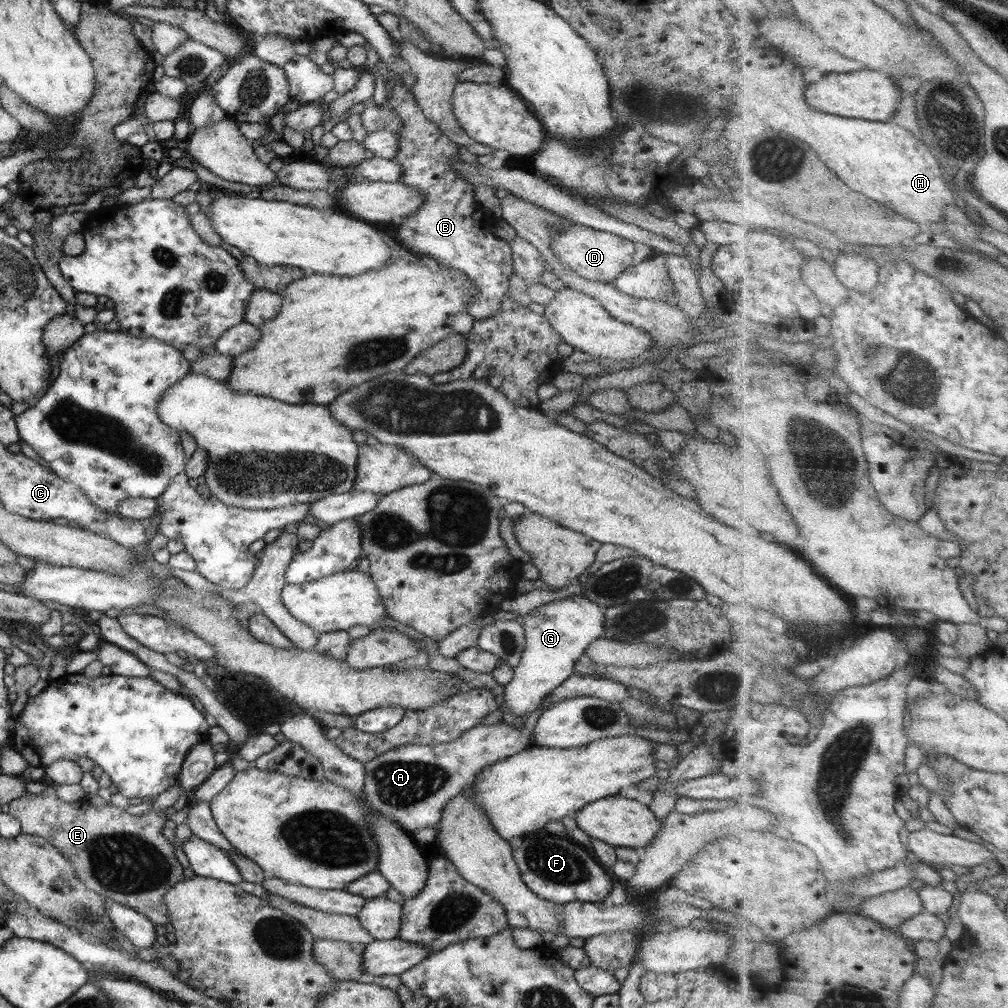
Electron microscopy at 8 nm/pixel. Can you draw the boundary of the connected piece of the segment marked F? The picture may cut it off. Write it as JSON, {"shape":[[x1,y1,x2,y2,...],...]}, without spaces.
{"shape":[[540,836,536,840,521,838,516,843,516,850,514,845,513,857,526,886,538,896,559,905,574,901,602,903,612,891,615,877,587,848,565,836]]}

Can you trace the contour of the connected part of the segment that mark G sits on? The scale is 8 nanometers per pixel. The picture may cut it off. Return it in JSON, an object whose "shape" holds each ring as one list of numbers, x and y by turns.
{"shape":[[572,595,565,600,538,606,521,618,526,639,525,649,520,664,513,668,515,673,511,681,504,686,505,707,512,714,524,718,533,713,548,694,576,674,574,664,578,658,593,640,604,634,606,609,582,596]]}

